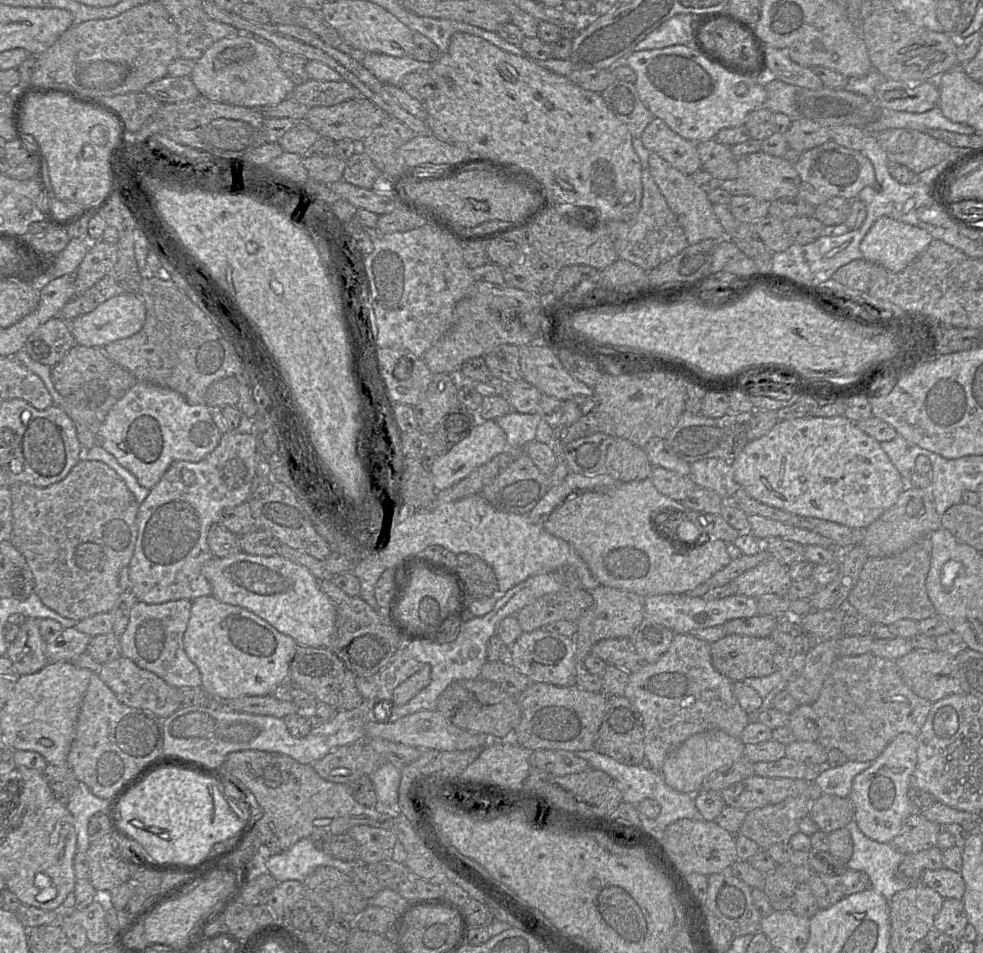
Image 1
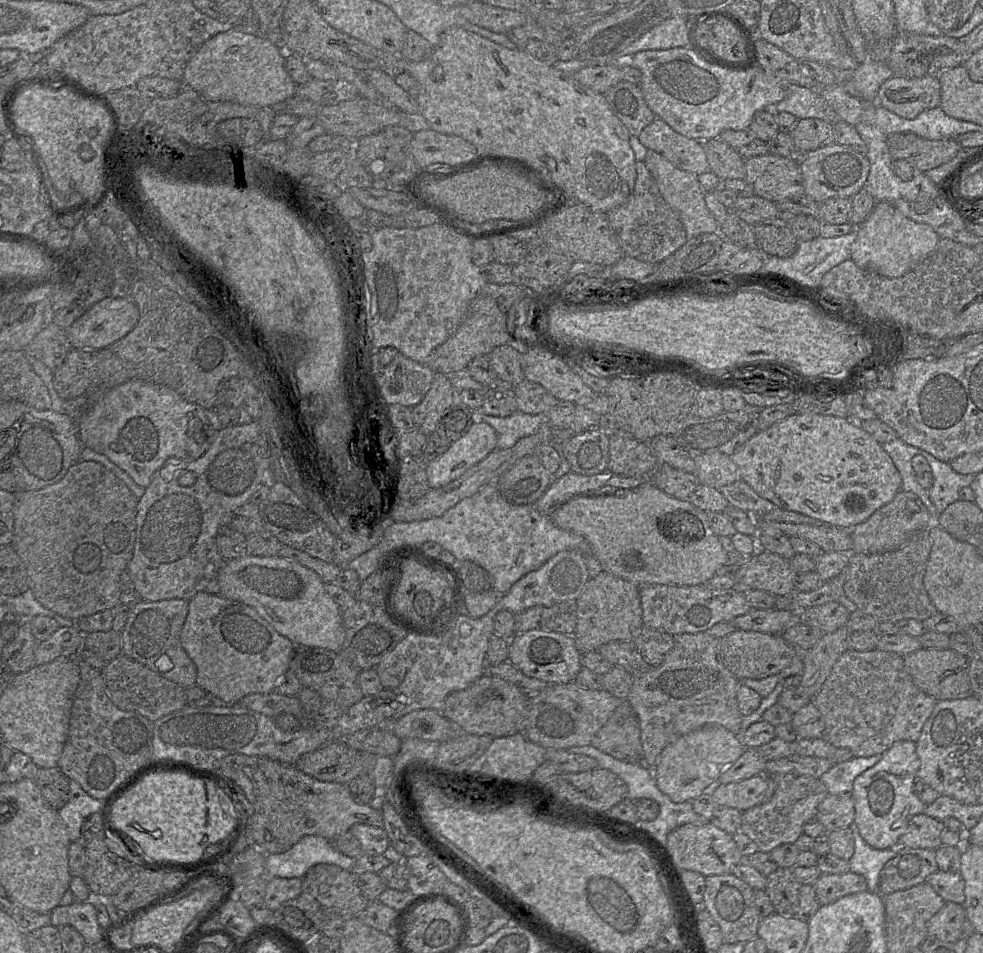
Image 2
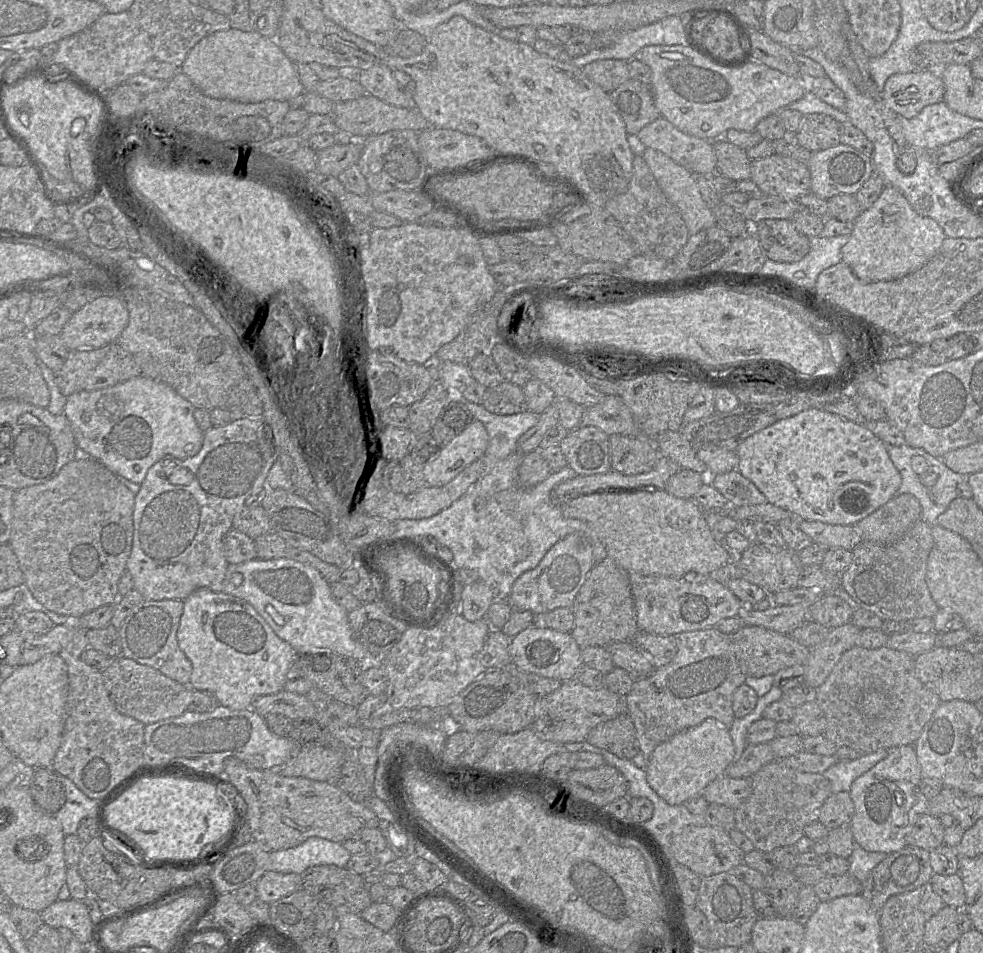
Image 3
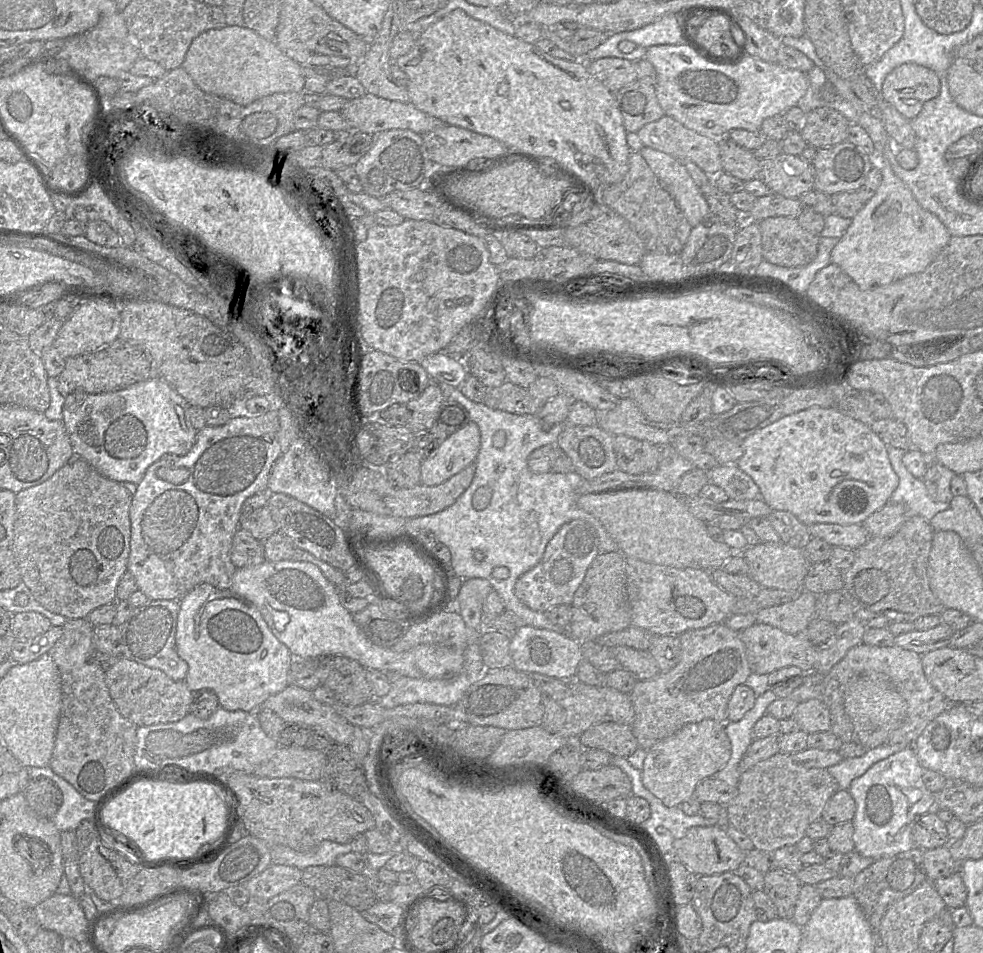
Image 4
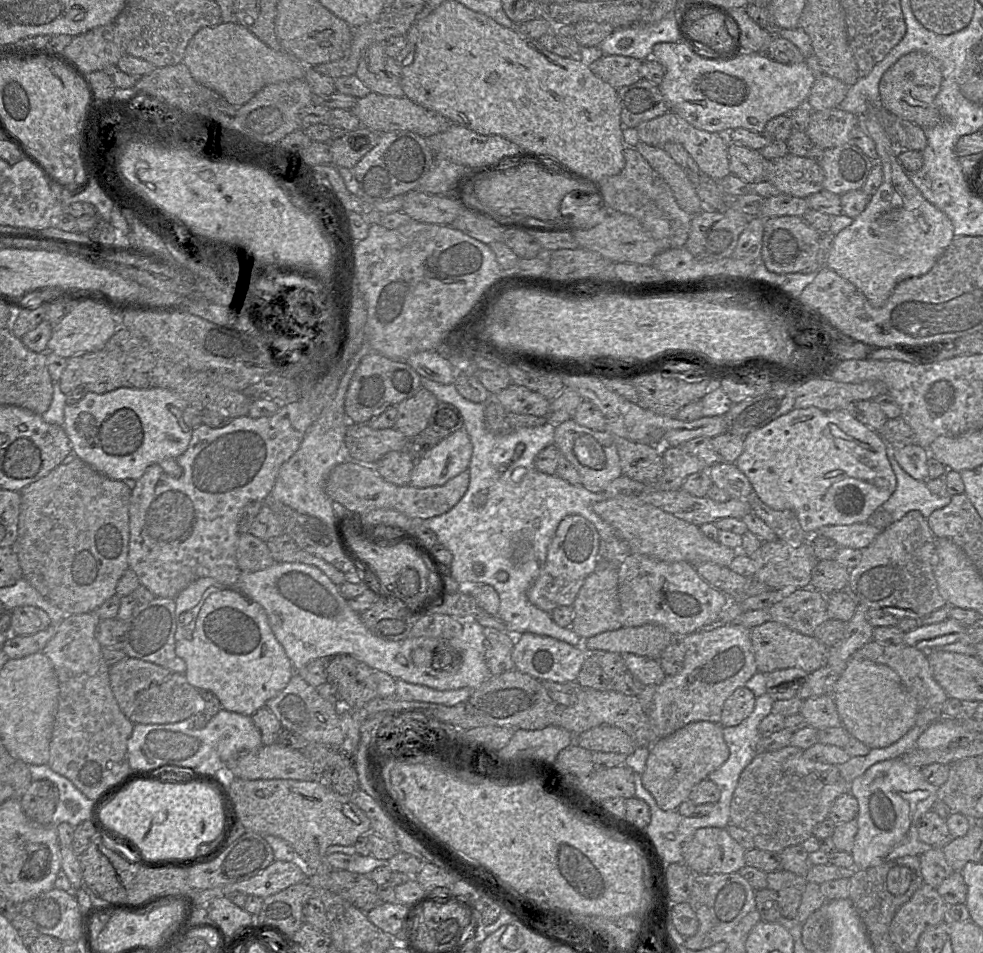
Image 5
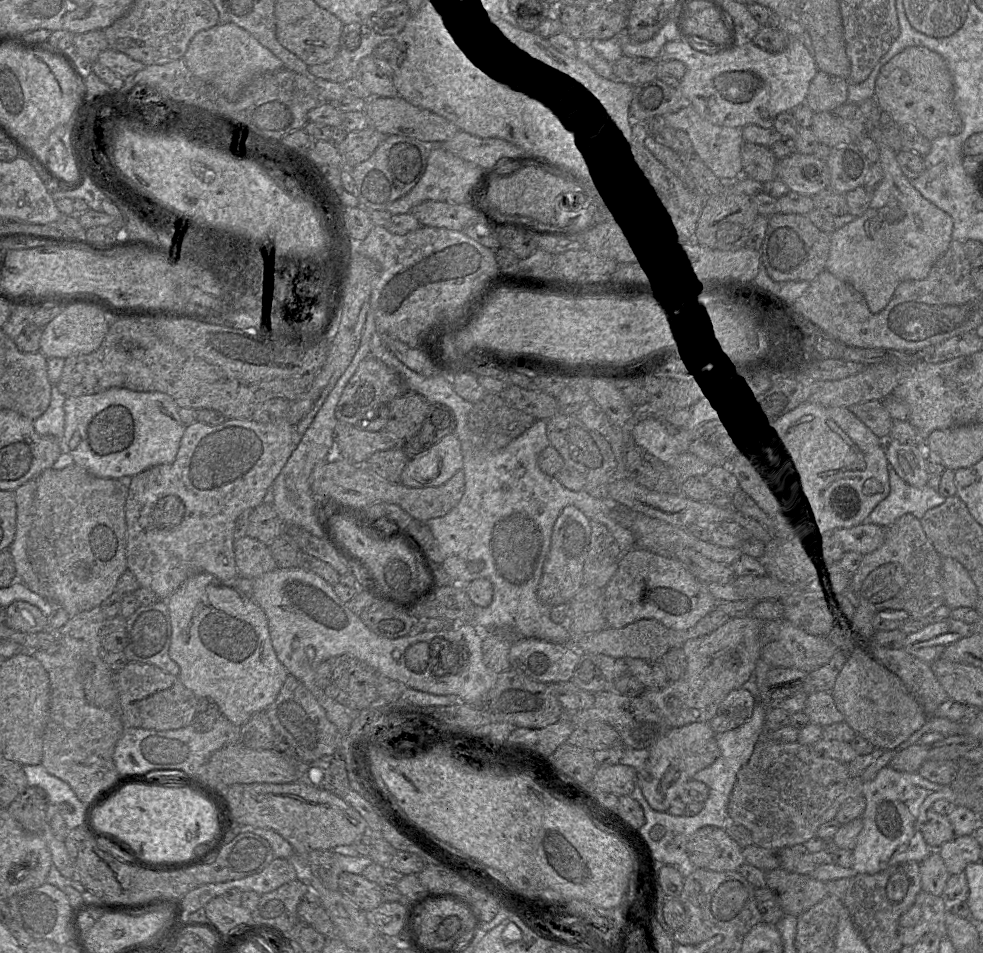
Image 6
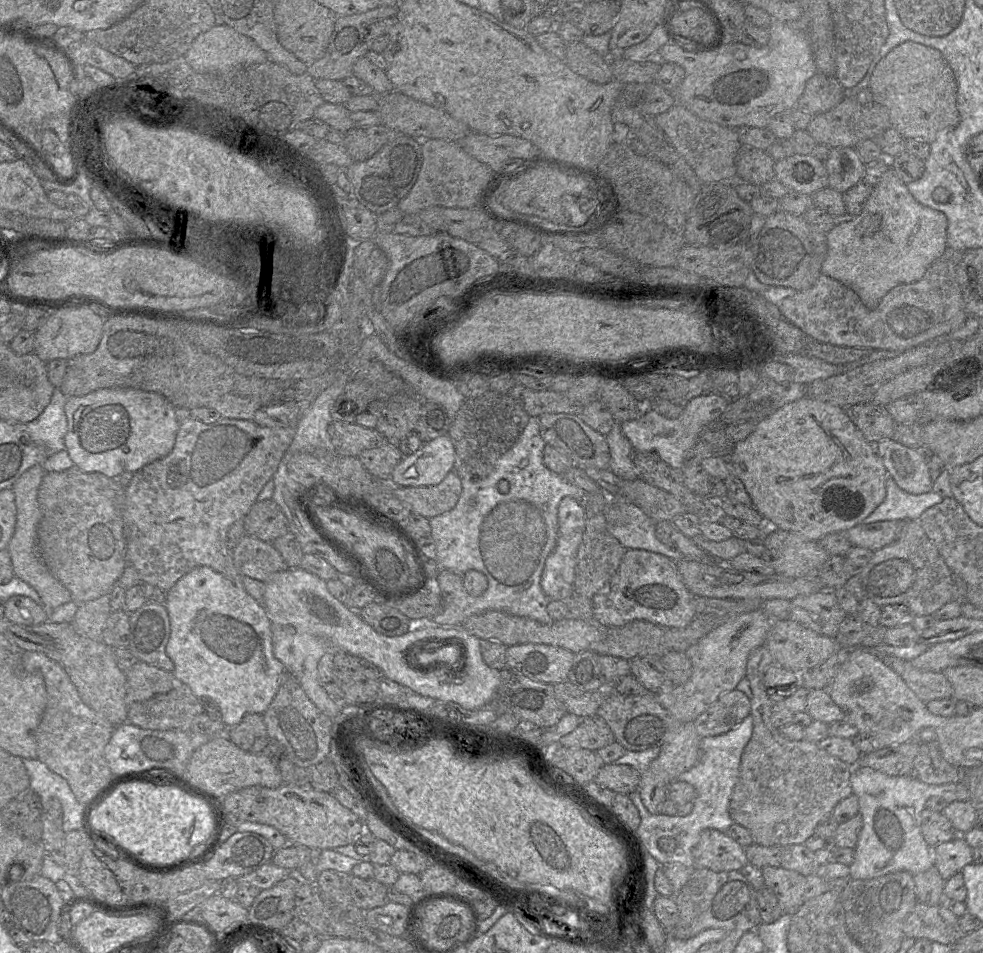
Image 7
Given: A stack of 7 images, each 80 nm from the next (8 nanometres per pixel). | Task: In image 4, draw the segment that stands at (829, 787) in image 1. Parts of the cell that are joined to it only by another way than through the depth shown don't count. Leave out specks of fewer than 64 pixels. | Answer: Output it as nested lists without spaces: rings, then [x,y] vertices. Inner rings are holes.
[[[883,744],[874,749],[868,749],[860,757],[842,759],[840,763],[826,770],[836,780],[838,790],[848,790],[852,781],[862,776],[872,765],[904,748],[906,747]]]

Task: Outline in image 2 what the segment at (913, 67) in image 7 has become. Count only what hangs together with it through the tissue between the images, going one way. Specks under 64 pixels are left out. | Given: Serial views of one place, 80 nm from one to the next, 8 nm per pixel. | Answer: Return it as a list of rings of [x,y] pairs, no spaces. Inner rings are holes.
[[[892,76],[879,88],[877,104],[905,119],[941,105],[941,84],[937,76],[920,78]]]

